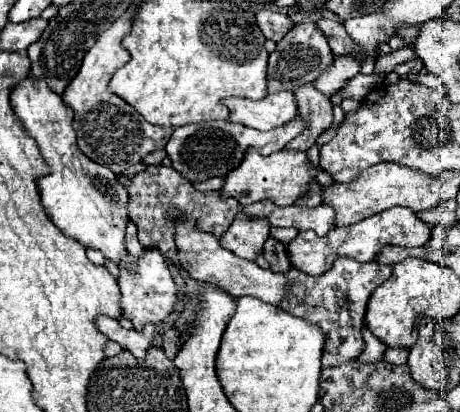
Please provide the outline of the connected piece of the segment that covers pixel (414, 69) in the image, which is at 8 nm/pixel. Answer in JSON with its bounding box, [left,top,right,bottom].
[394,57,424,77]

